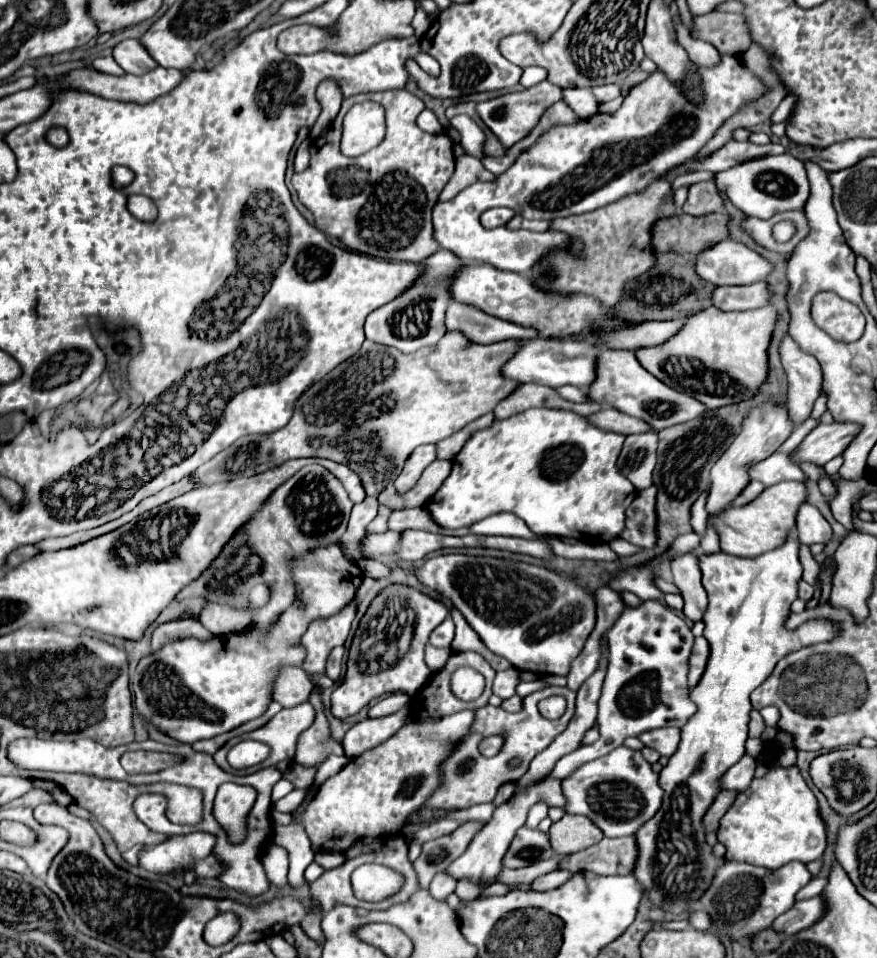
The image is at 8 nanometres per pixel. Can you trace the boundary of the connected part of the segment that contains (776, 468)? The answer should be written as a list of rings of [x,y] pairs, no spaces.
[[[775,453],[769,459],[763,459],[761,463],[755,463],[749,467],[749,479],[751,481],[761,481],[767,487],[793,479],[793,481],[807,481],[807,475],[791,463],[789,455],[785,453]]]

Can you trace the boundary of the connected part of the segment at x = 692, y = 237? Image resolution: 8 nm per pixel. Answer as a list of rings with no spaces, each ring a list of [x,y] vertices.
[[[709,213],[703,217],[673,215],[661,219],[653,231],[653,249],[701,253],[727,237],[727,219],[725,213]]]

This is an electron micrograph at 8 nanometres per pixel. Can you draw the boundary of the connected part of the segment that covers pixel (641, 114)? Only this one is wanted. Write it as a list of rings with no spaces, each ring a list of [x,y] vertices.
[[[721,57],[719,65],[711,69],[699,69],[699,77],[705,91],[705,103],[693,105],[685,99],[679,87],[671,85],[667,77],[661,71],[655,71],[649,75],[643,83],[631,89],[631,93],[625,97],[619,111],[613,115],[609,113],[595,113],[589,119],[581,119],[581,123],[569,123],[569,125],[557,125],[545,131],[533,147],[525,149],[517,161],[501,175],[497,175],[495,181],[489,183],[473,183],[467,189],[463,189],[455,199],[437,203],[433,207],[433,237],[439,243],[441,249],[447,249],[455,253],[463,261],[475,261],[475,263],[489,263],[497,269],[519,273],[521,277],[529,279],[527,271],[539,261],[543,253],[547,253],[555,245],[569,245],[571,237],[561,235],[555,231],[545,233],[529,233],[529,231],[509,231],[505,227],[499,229],[485,229],[479,223],[479,215],[491,207],[509,207],[515,211],[515,215],[521,215],[523,219],[547,219],[553,221],[557,217],[575,215],[575,213],[587,213],[597,207],[603,207],[607,203],[613,203],[621,199],[623,195],[635,193],[645,189],[649,183],[653,183],[657,177],[667,173],[669,169],[685,163],[687,159],[695,157],[699,149],[713,137],[717,127],[729,119],[737,109],[763,95],[763,83],[745,71],[737,57]]]

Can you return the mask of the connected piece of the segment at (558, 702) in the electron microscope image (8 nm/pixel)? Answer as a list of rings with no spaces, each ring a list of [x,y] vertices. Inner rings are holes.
[[[549,697],[538,704],[541,715],[547,719],[557,719],[565,713],[565,699],[563,697]]]

